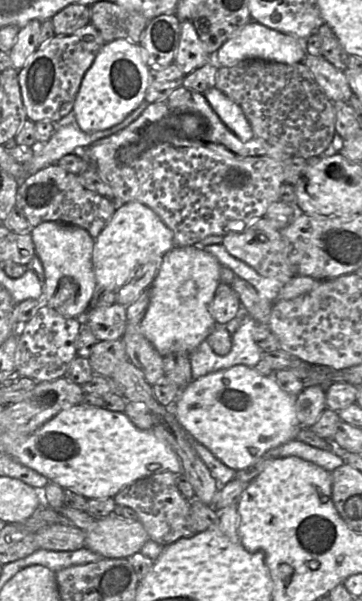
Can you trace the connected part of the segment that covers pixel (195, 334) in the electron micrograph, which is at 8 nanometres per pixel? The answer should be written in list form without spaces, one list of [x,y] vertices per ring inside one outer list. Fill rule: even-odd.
[[[199,245],[175,246],[167,252],[149,288],[150,302],[139,326],[161,356],[172,352],[191,354],[216,327],[210,305],[220,280],[218,259]]]

